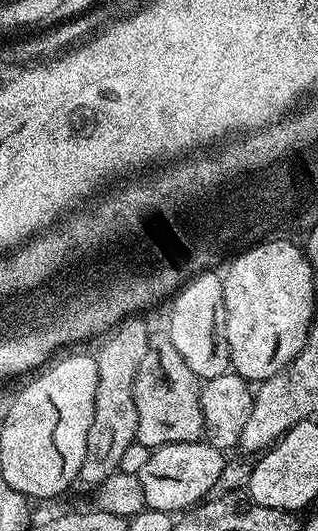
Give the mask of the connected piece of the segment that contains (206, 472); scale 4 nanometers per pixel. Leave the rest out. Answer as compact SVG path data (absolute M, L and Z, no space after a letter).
M206 442L166 444L154 449L149 462L141 466L138 475L147 508L179 514L195 507L204 497L216 491L215 483L223 476L223 456L224 449Z

